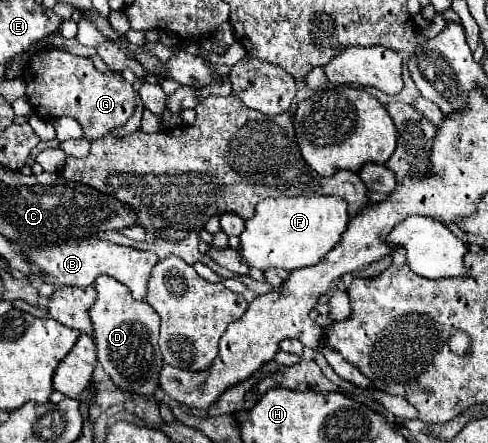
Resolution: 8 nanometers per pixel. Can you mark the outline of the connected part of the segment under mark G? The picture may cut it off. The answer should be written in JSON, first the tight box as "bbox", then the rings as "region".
{"bbox":[21,48,135,140],"region":[[[43,48],[37,54],[31,56],[29,64],[23,68],[21,78],[27,84],[27,100],[35,108],[37,114],[47,116],[47,118],[59,118],[59,116],[71,116],[81,122],[85,138],[87,140],[97,140],[101,136],[107,136],[113,128],[123,126],[135,112],[135,94],[133,86],[121,76],[121,74],[103,74],[99,72],[89,58],[69,54],[59,48]]]}

